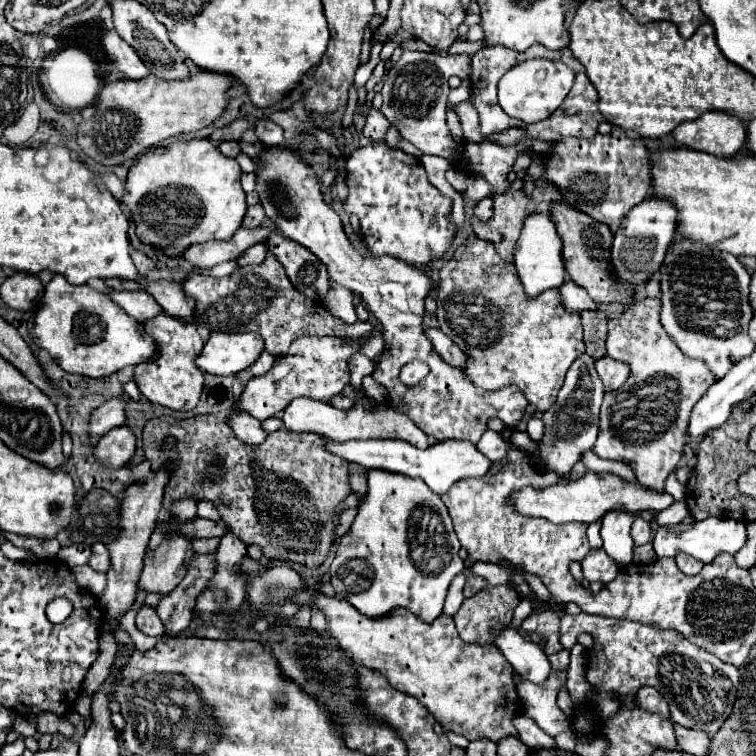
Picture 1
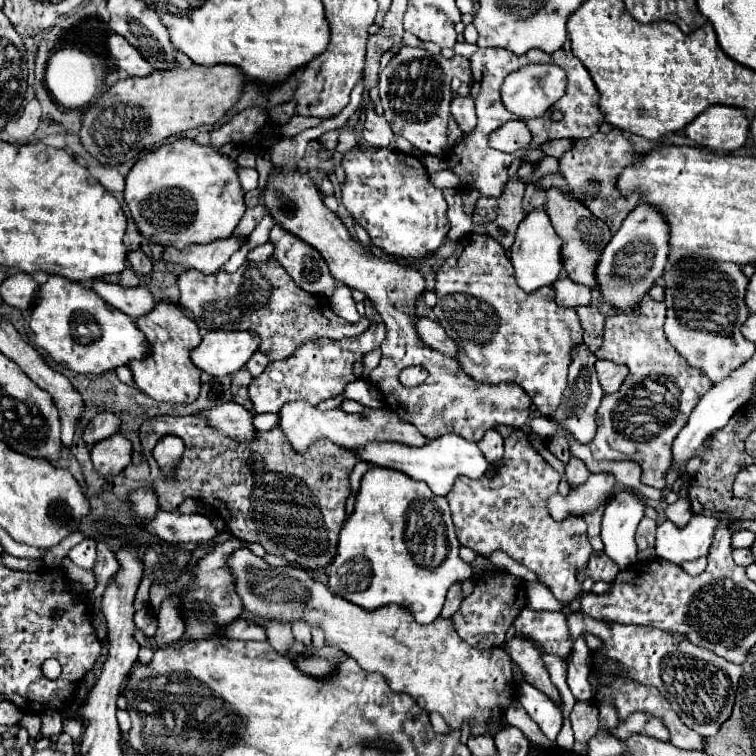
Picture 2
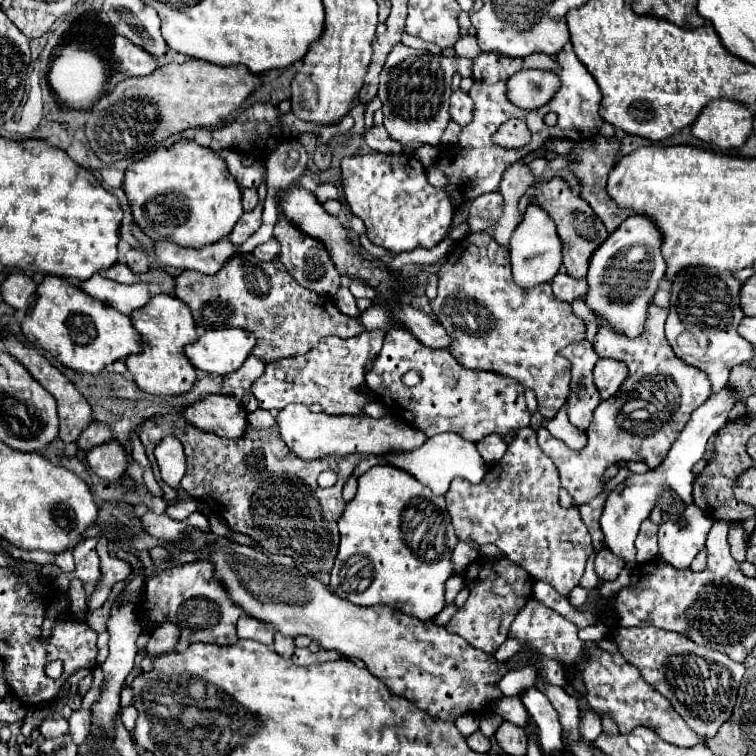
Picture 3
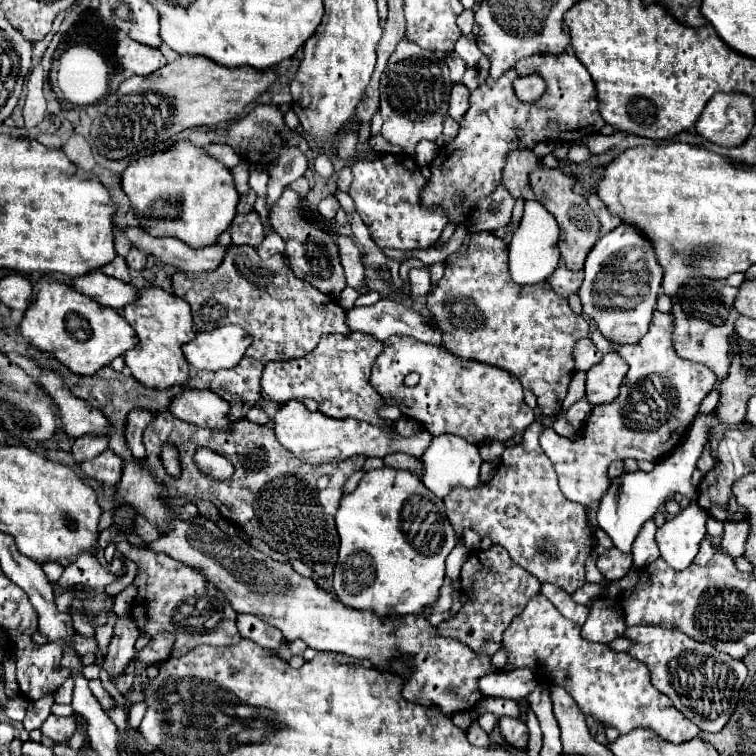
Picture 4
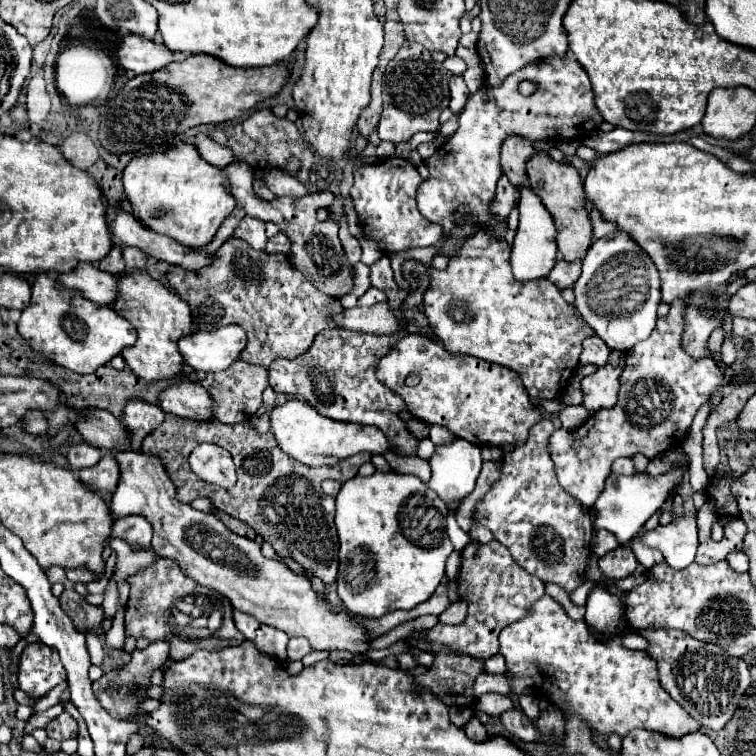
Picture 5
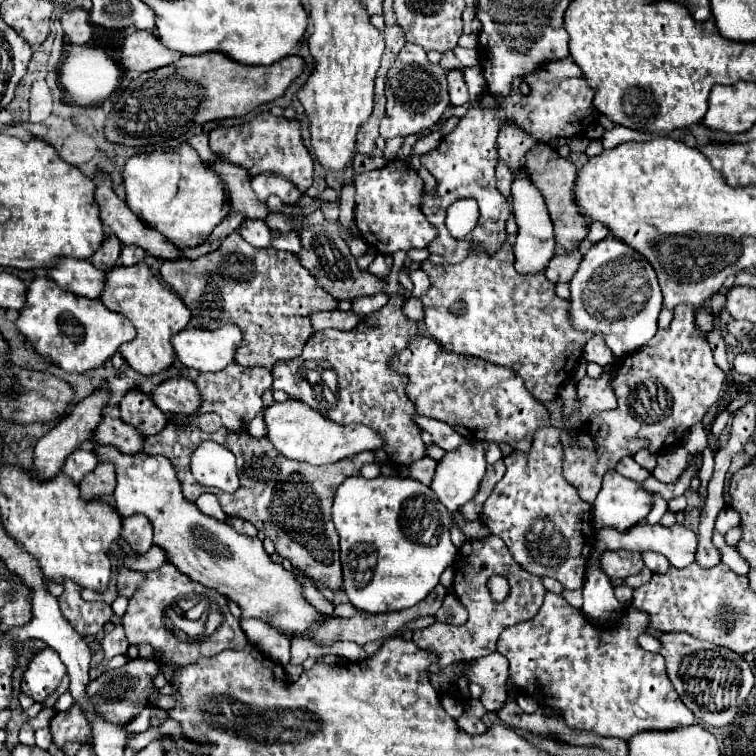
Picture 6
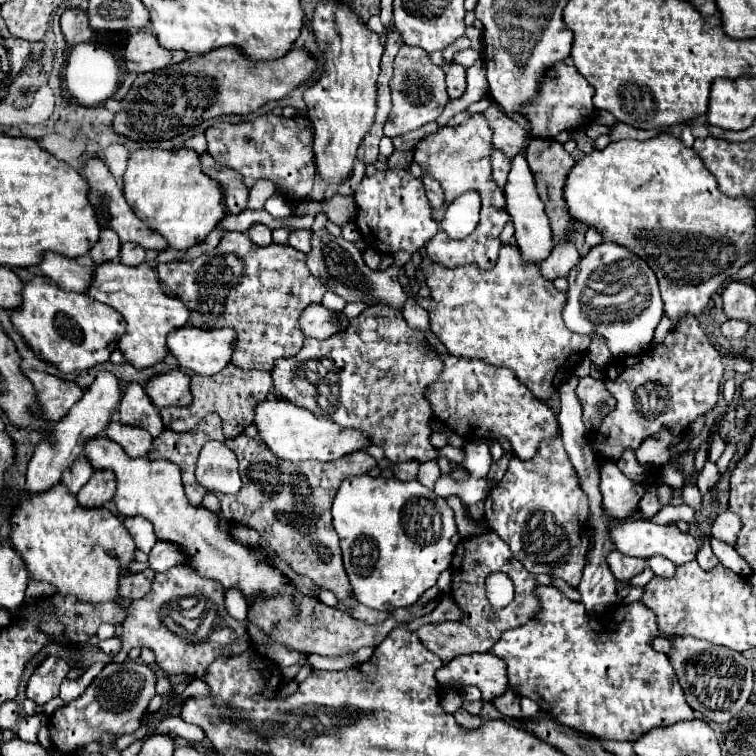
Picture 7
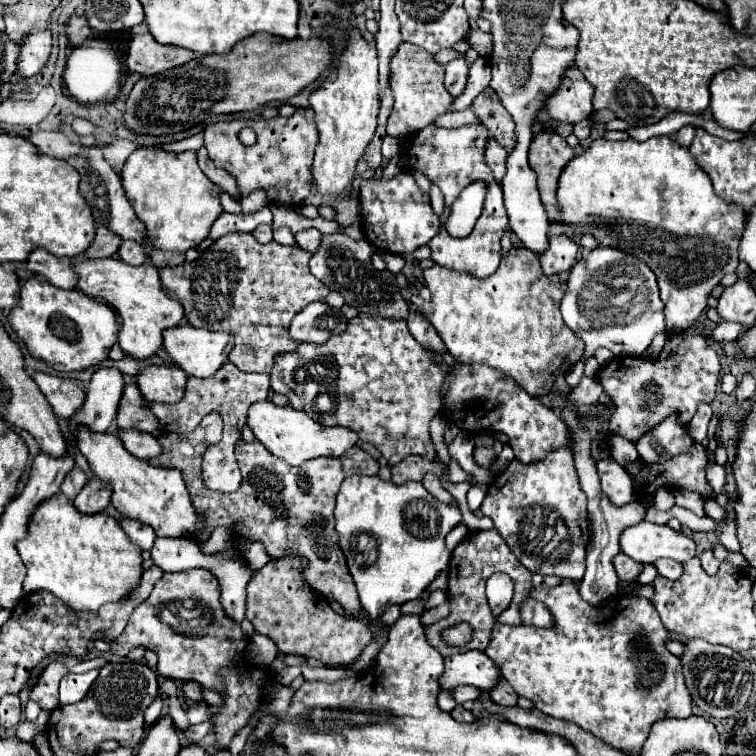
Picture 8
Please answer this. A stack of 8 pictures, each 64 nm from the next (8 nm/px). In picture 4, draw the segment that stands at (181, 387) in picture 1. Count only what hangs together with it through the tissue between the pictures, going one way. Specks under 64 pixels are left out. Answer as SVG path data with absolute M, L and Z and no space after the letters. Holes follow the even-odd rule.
M150 284L138 288L136 300L126 304L118 312L138 334L138 344L124 354L126 366L132 372L132 376L148 388L170 388L174 384L186 384L190 366L180 346L196 336L192 328L192 314L188 302Z

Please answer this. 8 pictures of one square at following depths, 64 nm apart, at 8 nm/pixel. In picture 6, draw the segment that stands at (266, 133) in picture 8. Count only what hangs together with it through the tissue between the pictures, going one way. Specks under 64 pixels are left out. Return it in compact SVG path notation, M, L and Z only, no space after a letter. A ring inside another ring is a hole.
M270 112L258 114L252 122L246 122L242 126L224 128L218 126L210 132L210 148L220 160L242 166L252 176L258 176L260 172L274 172L282 174L286 180L290 180L302 194L312 186L312 172L314 172L314 160L304 144L302 138L302 126L298 120L288 118L276 118Z

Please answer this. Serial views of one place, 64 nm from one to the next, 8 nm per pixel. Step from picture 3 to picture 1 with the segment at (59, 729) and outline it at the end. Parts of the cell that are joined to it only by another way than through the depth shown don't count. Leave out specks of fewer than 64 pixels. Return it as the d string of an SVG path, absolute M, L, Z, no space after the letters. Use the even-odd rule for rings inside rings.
M42 712L38 716L38 732L40 734L58 734L58 724L60 724L60 718L52 712Z

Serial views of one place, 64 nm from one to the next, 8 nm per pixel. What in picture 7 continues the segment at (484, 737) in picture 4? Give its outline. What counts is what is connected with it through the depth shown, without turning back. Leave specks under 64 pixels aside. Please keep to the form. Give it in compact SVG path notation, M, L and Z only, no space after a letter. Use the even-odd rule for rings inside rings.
M464 708L456 710L456 712L454 712L454 718L456 718L456 722L458 722L460 726L464 726L464 728L478 728L478 726L482 724L480 716L474 716L474 714L466 712Z

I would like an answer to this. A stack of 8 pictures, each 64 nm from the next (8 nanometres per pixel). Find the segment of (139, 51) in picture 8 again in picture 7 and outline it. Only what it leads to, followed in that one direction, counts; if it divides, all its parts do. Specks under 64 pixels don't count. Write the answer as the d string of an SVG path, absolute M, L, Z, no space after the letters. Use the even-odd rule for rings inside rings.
M140 30L140 32L132 34L126 44L126 50L124 50L126 68L136 74L168 68L172 64L186 60L188 56L190 54L182 52L182 50L162 48L150 30Z

